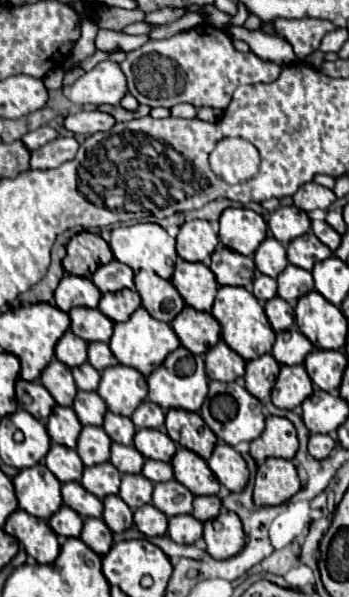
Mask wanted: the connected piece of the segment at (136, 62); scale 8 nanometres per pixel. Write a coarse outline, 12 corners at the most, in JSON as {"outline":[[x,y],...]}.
{"outline":[[212,24],[148,40],[120,66],[150,108],[226,110],[282,72]]}

